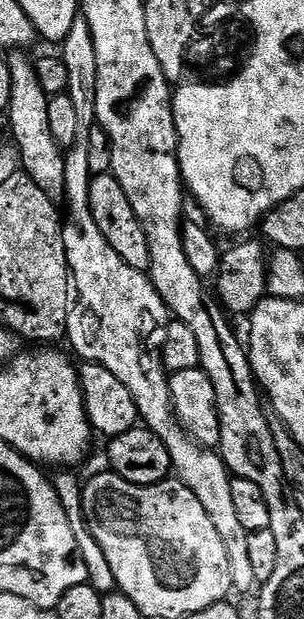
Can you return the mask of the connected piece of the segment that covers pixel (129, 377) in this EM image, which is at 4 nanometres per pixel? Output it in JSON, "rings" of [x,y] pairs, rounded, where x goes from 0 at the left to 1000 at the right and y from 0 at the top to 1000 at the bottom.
{"rings":[[[266,27],[240,34],[227,60],[214,60],[201,71],[201,94],[214,99],[214,113],[227,116],[227,137],[214,150],[227,163],[240,163],[250,178],[250,218],[240,220],[240,234],[214,247],[207,362],[214,409],[234,431],[240,470],[253,478],[234,507],[220,511],[217,546],[234,548],[230,565],[250,575],[260,572],[263,582],[359,596],[359,603],[372,603],[372,609],[385,609],[385,616],[398,616],[398,622],[424,628],[457,662],[467,688],[500,696],[543,719],[543,725],[556,725],[572,772],[609,782],[622,796],[648,803],[648,809],[661,809],[674,829],[688,829],[688,842],[701,842],[714,863],[727,866],[740,893],[753,893],[763,950],[813,961],[855,943],[832,926],[832,911],[819,900],[819,859],[806,848],[793,848],[766,817],[766,769],[717,727],[664,722],[615,701],[563,653],[556,601],[536,591],[533,572],[513,565],[533,562],[536,536],[549,533],[556,520],[543,486],[510,470],[510,462],[474,439],[411,428],[411,422],[385,415],[372,396],[359,396],[359,389],[332,383],[332,370],[319,370],[319,357],[306,357],[306,338],[293,331],[293,305],[306,288],[293,273],[293,239],[296,216],[319,202],[319,78],[306,74],[293,34]]]}

